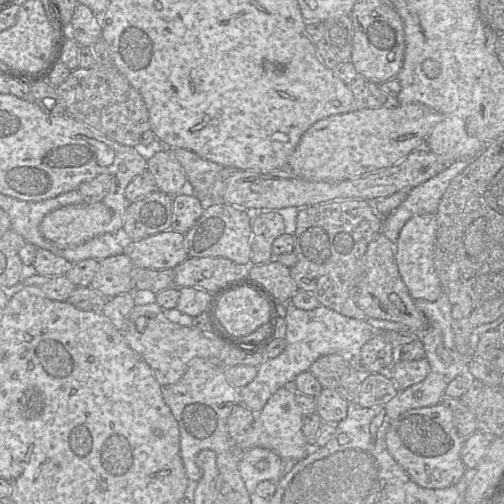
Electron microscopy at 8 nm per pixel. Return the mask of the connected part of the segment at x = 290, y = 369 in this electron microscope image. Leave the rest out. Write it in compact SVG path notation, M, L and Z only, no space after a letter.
M291 301L282 303L286 303L285 348L278 356L269 358L262 363L258 367L254 380L239 389L241 403L254 413L259 413L278 389L293 384L293 380L297 375L309 371L312 363L322 356L338 354L345 358L355 370L362 371L361 349L374 336L374 329L367 321L345 316L322 304L312 310L304 310L294 306Z

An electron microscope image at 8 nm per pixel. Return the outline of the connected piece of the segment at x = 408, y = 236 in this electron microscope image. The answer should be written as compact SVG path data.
M436 213L411 217L402 227L395 244L395 260L408 291L413 299L435 301L443 292L434 267L436 240Z

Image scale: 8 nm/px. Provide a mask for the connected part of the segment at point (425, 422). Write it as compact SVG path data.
M441 403L400 414L390 424L385 437L391 456L415 483L428 489L450 487L466 472L460 456L464 440L457 432L451 411Z

